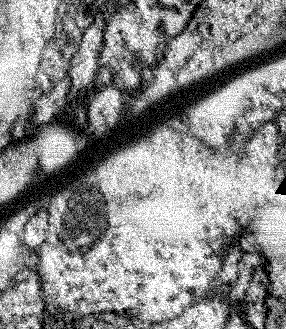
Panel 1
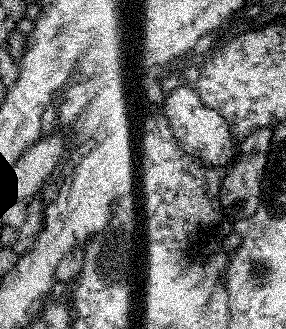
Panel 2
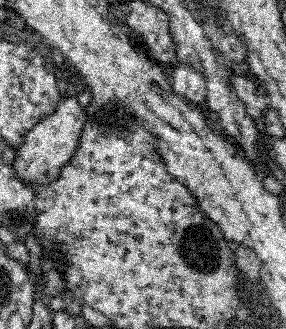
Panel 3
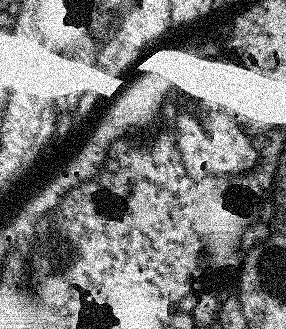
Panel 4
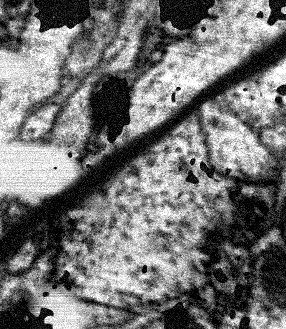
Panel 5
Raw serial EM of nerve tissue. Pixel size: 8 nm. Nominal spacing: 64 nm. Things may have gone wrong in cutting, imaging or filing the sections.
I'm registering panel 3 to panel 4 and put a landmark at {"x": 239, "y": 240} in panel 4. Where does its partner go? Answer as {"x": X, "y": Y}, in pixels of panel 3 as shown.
{"x": 29, "y": 257}

